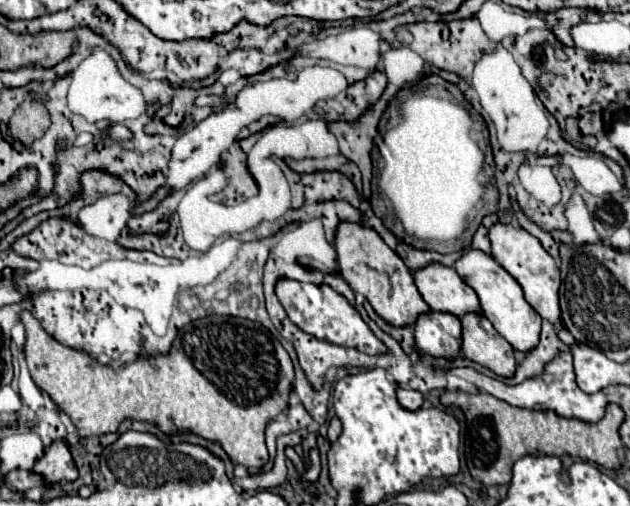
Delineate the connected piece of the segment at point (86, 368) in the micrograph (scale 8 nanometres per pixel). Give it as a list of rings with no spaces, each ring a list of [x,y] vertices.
[[[29,310],[21,312],[21,322],[27,332],[25,360],[33,382],[71,418],[81,438],[115,432],[125,418],[135,418],[153,422],[167,434],[185,428],[203,438],[221,442],[231,460],[247,468],[257,468],[267,462],[265,426],[273,416],[287,408],[289,388],[295,374],[289,354],[265,326],[235,316],[205,316],[179,330],[177,348],[171,346],[167,354],[157,354],[157,370],[151,356],[139,356],[135,362],[115,370],[91,360],[89,354],[63,346],[51,338]]]

